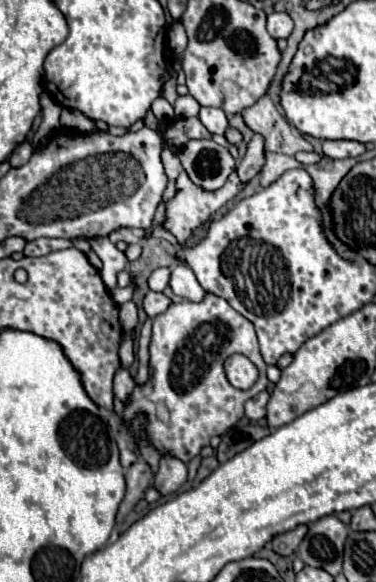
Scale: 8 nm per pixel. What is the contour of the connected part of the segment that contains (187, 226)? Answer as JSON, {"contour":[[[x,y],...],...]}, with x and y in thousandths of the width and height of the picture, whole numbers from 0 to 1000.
{"contour":[[[484,290],[473,308],[468,308],[468,318],[473,318],[473,332],[463,335],[463,342],[447,349],[441,356],[441,376],[436,376],[436,390],[473,411],[479,421],[489,421],[511,400],[543,387],[580,359],[590,359],[606,345],[617,345],[654,318],[633,308],[633,301],[612,301],[612,308],[596,314],[596,321],[585,321],[580,328],[537,328],[537,321],[527,321],[521,314],[505,314],[505,304],[495,301],[495,294]]]}

